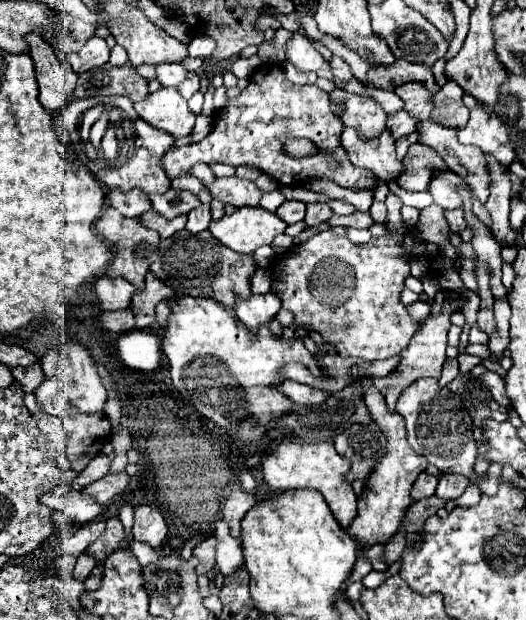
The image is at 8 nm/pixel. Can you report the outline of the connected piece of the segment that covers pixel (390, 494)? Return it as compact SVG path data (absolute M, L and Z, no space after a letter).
M356 378L354 380L364 394L364 402L368 406L368 412L372 416L372 420L378 424L378 428L382 430L382 434L388 440L388 452L386 456L376 464L374 472L370 474L370 478L366 480L366 492L358 499L358 513L354 522L348 528L348 534L352 538L358 540L360 548L372 546L376 542L386 542L392 534L396 534L400 520L404 516L404 510L412 504L410 498L410 488L414 484L414 480L418 478L418 474L428 466L428 460L420 454L416 454L406 438L406 428L404 428L404 420L402 416L398 416L398 412L390 412L386 406L384 396L380 394L378 388L374 388L372 378Z

